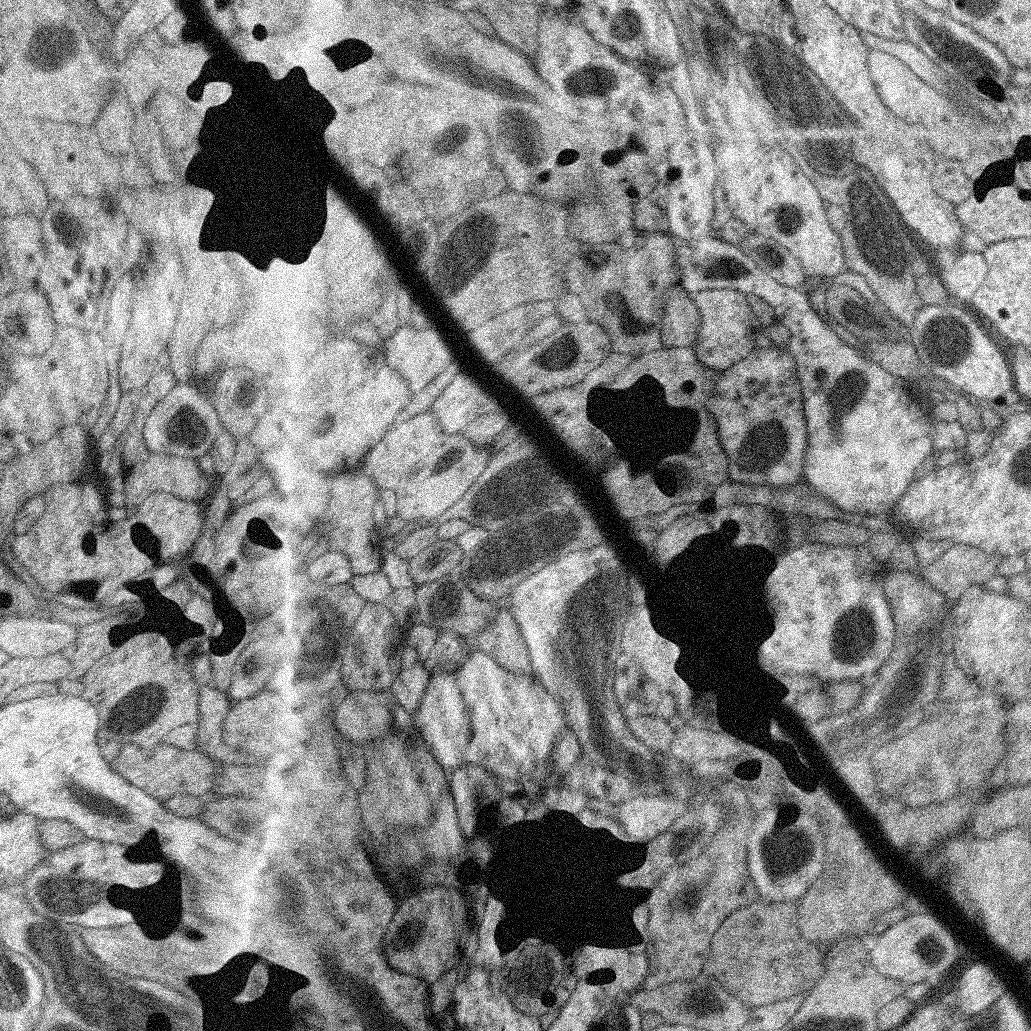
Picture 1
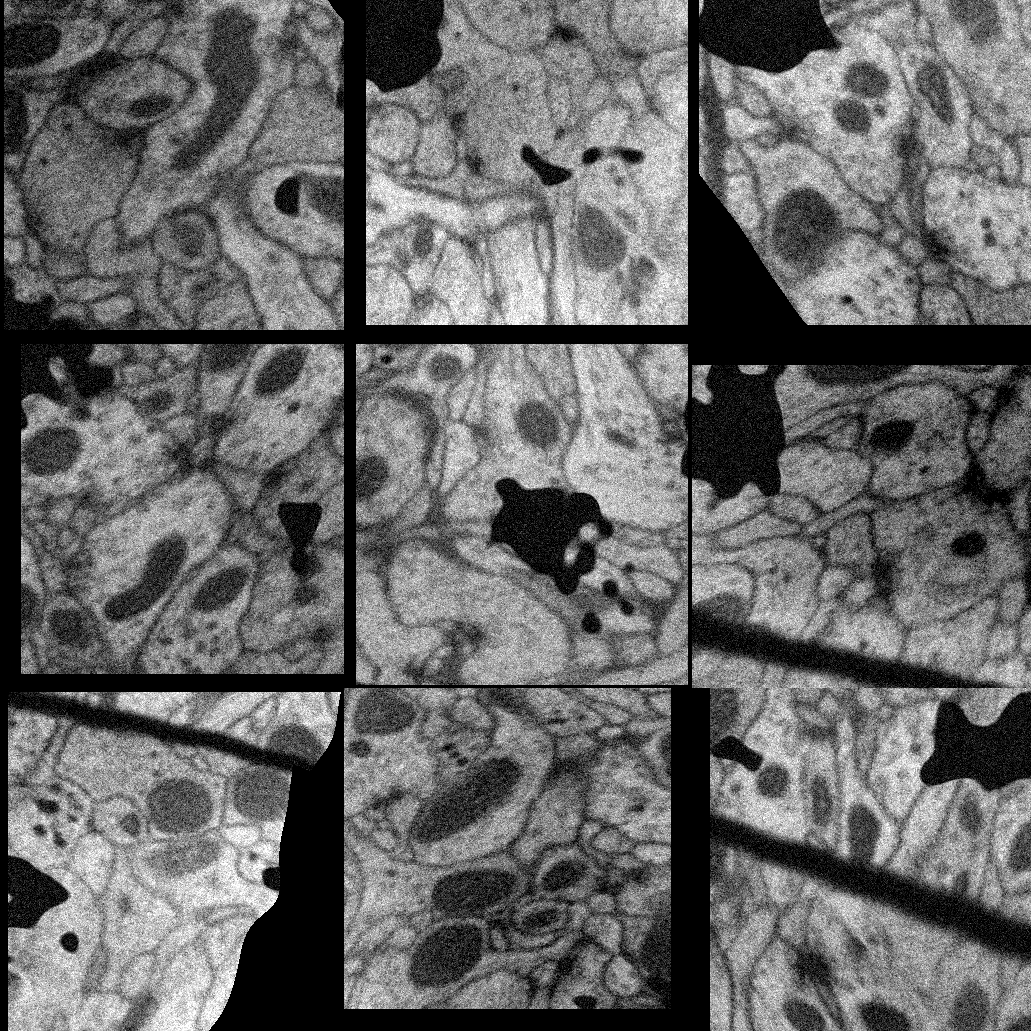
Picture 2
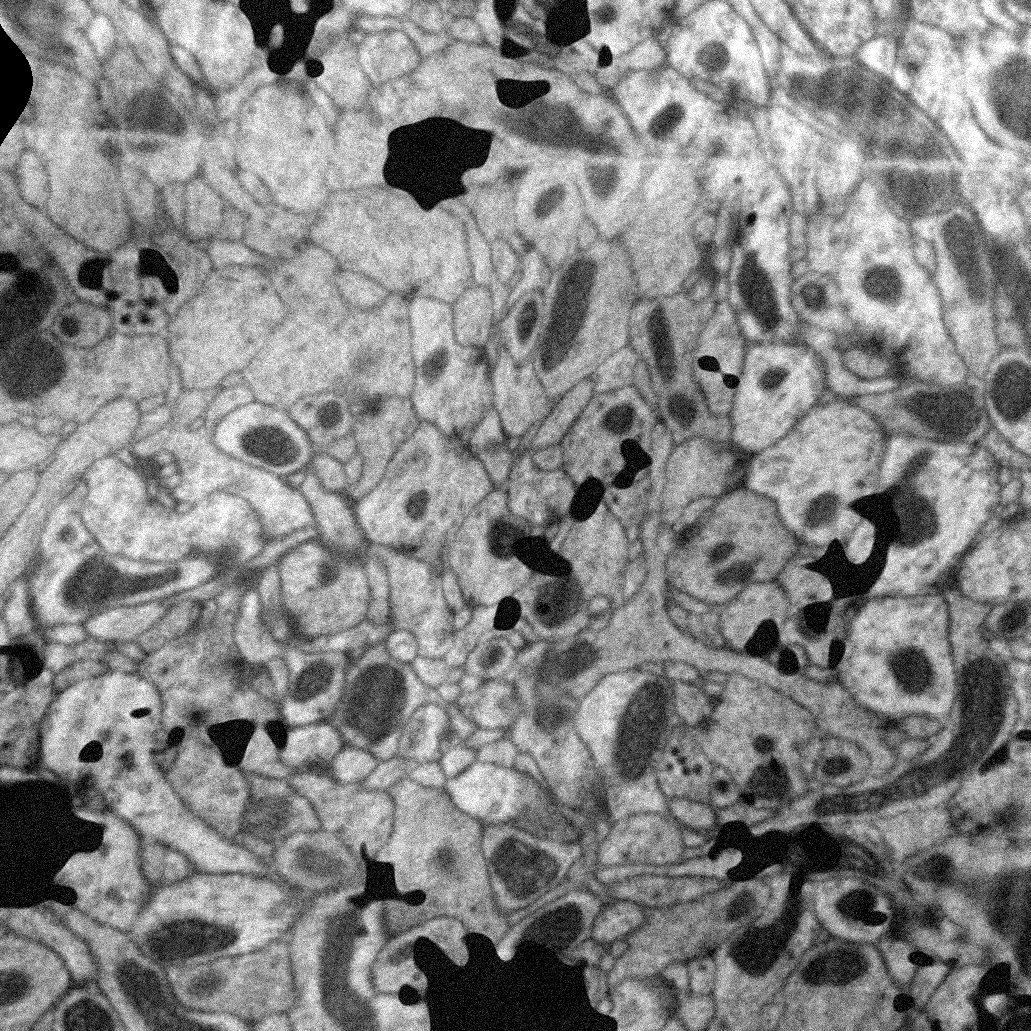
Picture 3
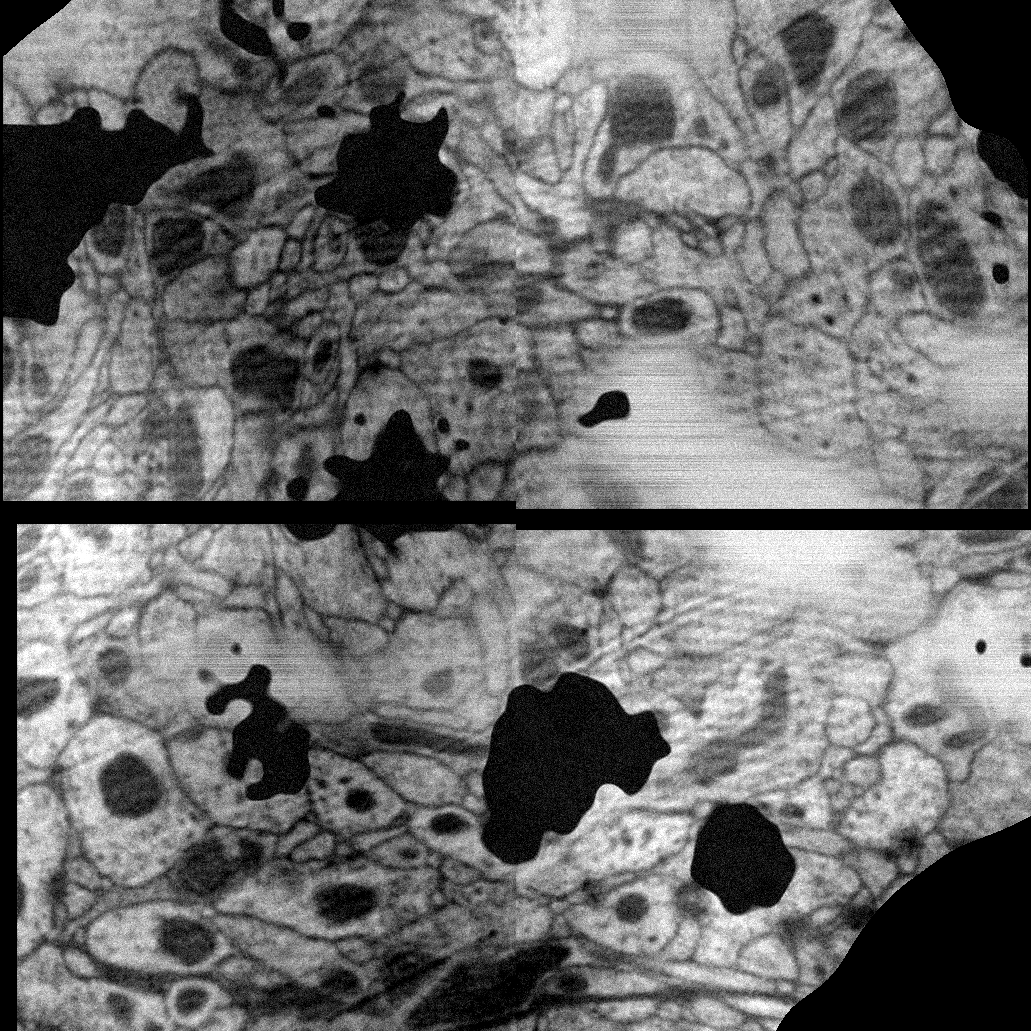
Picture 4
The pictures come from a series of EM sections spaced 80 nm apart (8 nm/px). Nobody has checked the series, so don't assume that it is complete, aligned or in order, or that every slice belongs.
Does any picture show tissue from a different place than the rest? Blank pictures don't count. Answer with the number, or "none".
none

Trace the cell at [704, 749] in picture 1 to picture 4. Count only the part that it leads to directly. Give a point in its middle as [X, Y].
[99, 435]

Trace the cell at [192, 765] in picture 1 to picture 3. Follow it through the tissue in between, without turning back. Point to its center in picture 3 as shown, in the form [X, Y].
[215, 786]

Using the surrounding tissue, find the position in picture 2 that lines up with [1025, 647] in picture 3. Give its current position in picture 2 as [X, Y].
[163, 371]

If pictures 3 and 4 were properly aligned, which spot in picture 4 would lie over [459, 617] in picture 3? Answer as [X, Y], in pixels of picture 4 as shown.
[365, 349]

